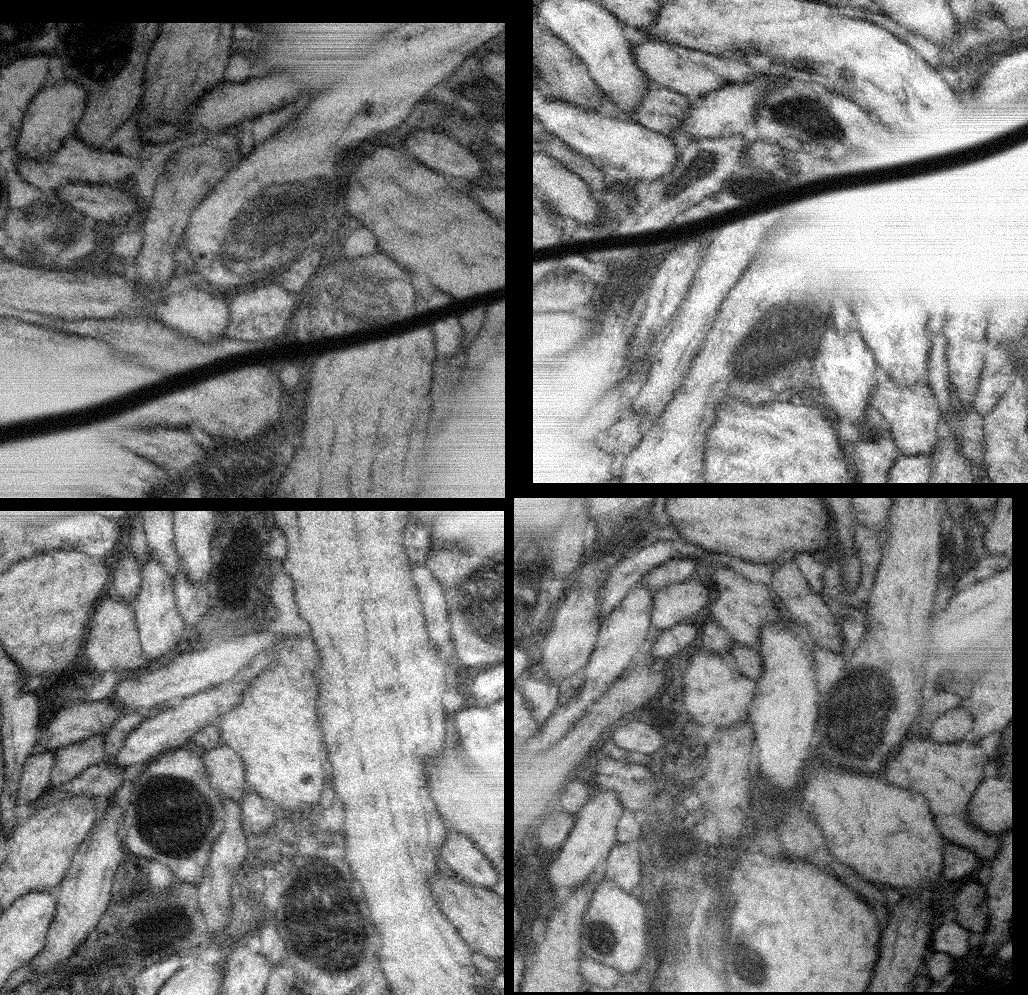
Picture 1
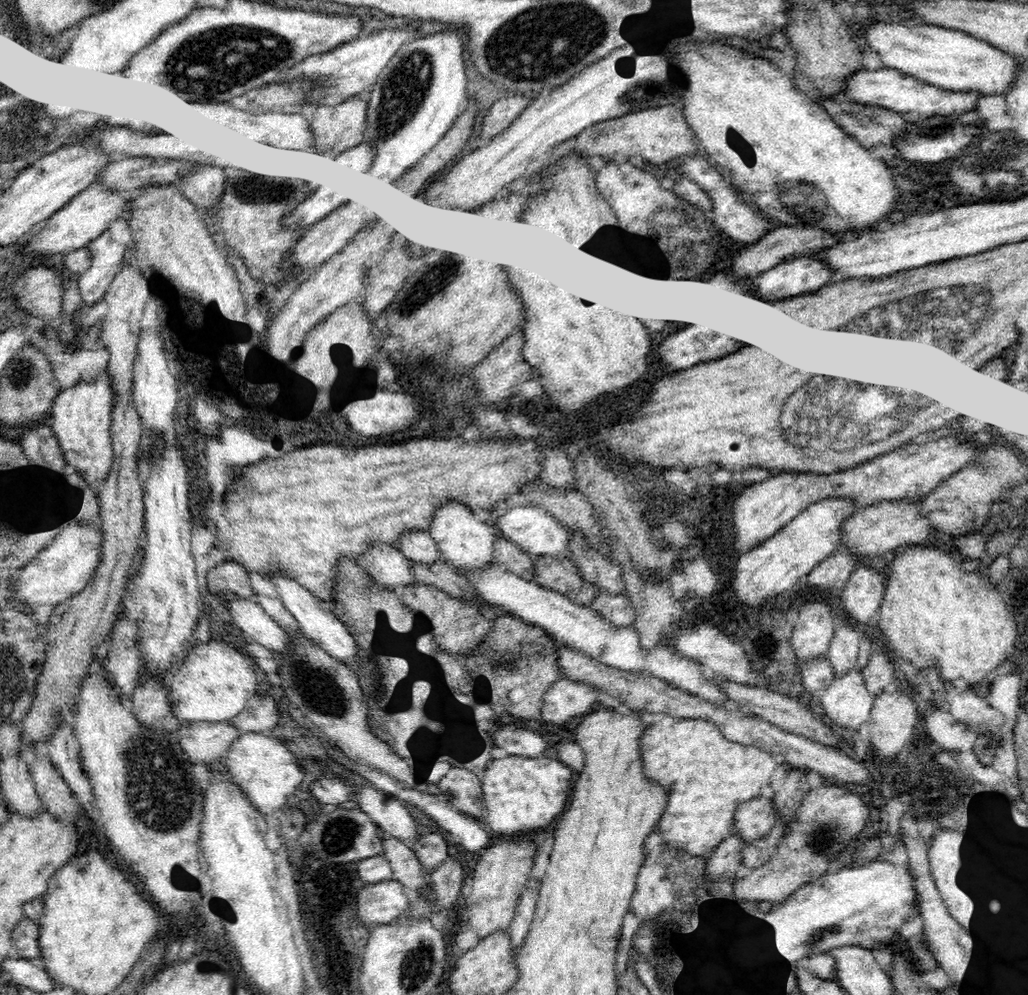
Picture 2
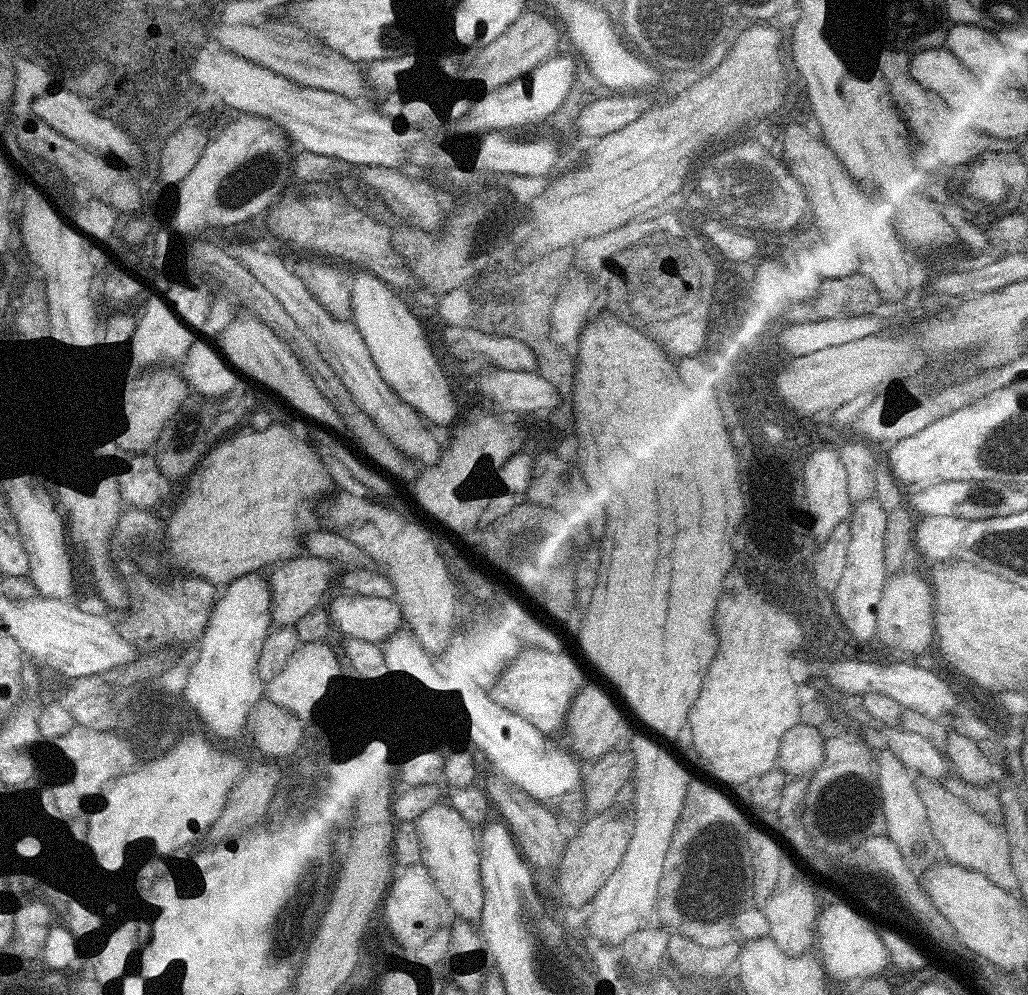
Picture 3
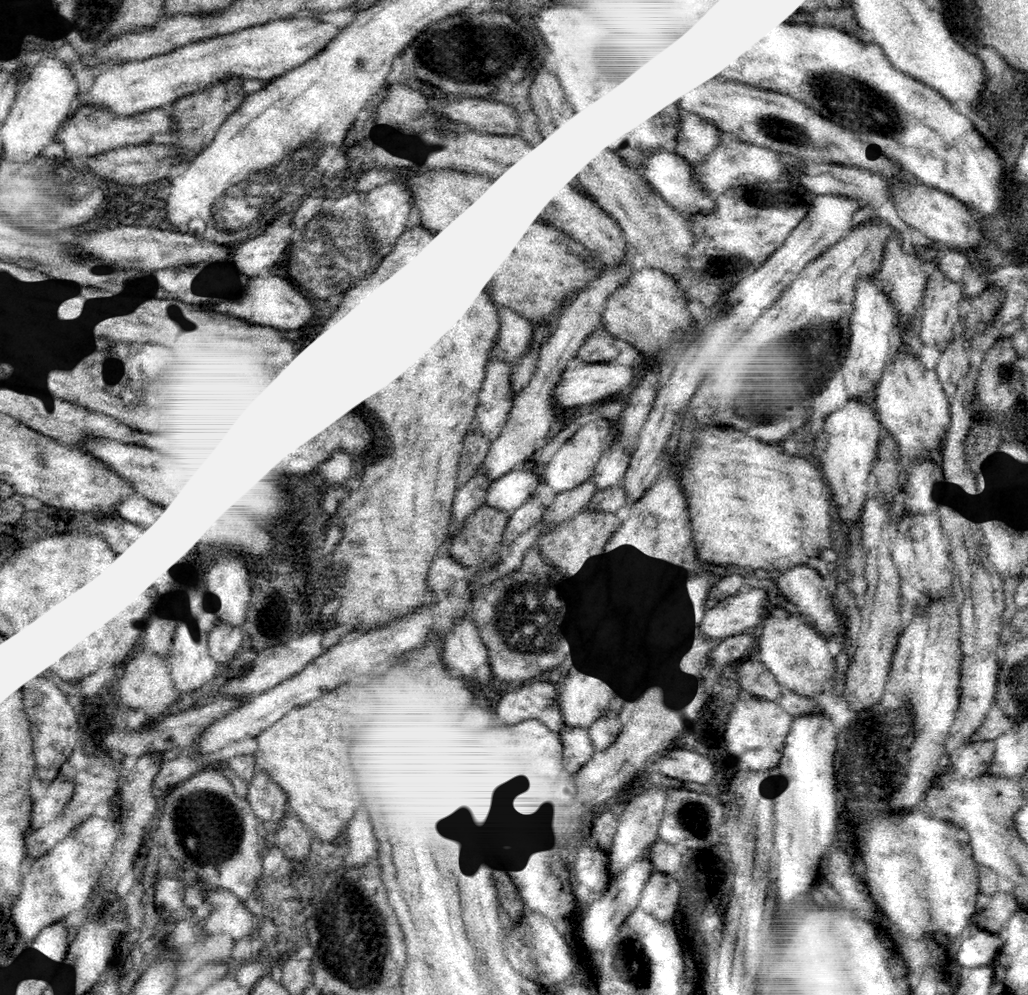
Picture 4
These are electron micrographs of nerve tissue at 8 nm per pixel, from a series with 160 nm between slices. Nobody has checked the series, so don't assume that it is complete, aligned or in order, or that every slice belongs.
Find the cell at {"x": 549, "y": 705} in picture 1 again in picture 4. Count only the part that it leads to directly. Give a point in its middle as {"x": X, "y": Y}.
{"x": 577, "y": 749}

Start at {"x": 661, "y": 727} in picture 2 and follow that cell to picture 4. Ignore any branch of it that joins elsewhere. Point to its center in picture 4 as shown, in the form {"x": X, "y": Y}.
{"x": 306, "y": 753}

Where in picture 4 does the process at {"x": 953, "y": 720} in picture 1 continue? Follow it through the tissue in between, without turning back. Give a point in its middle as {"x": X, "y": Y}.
{"x": 975, "y": 758}

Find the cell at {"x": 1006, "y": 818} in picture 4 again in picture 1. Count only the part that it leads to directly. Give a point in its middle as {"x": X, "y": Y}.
{"x": 946, "y": 775}

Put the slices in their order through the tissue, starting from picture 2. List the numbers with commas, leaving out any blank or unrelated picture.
2, 4, 1, 3

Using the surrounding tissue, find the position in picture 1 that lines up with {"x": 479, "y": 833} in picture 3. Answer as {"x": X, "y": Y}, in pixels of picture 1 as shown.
{"x": 545, "y": 841}

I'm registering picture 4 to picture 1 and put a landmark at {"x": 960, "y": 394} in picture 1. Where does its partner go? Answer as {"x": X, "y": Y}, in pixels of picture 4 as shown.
{"x": 957, "y": 433}

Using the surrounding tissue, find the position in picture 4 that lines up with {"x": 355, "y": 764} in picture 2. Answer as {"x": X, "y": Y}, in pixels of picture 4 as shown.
{"x": 686, "y": 743}

